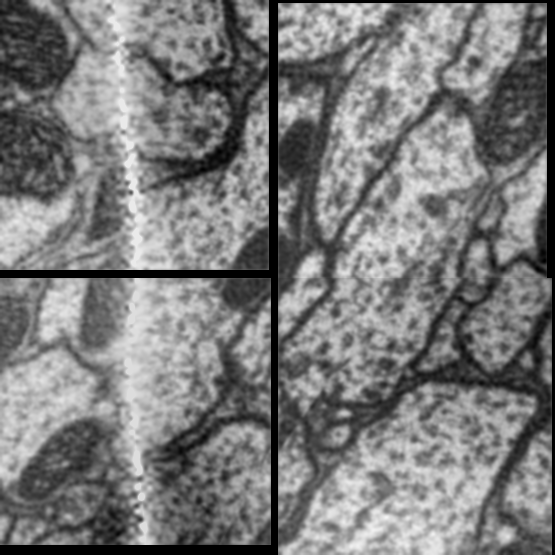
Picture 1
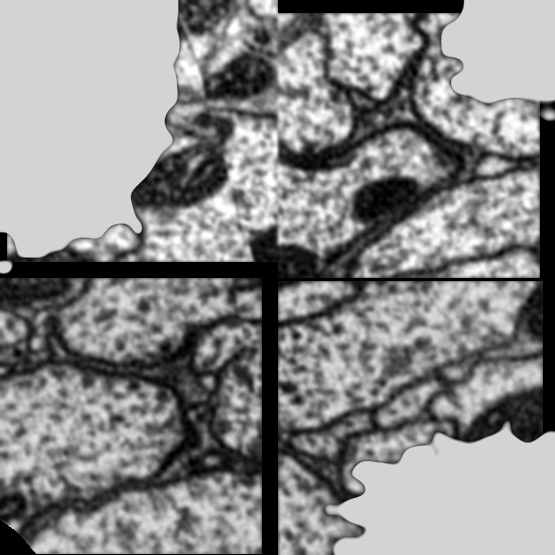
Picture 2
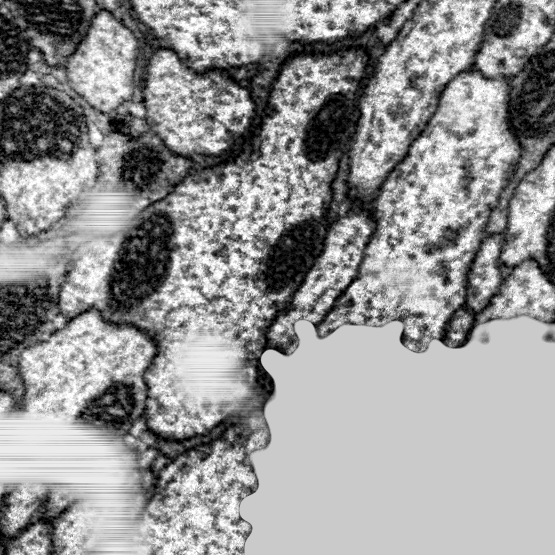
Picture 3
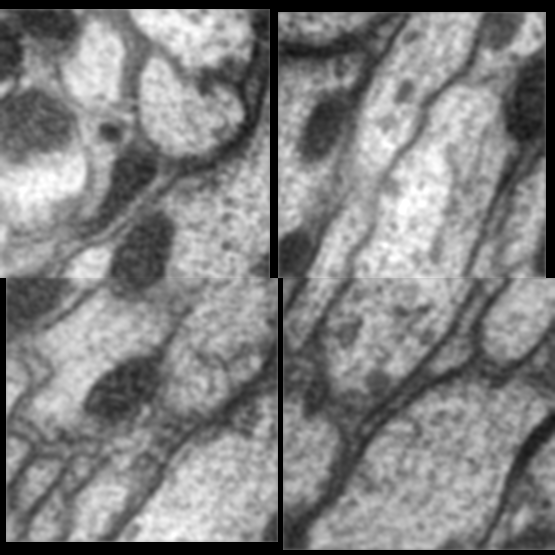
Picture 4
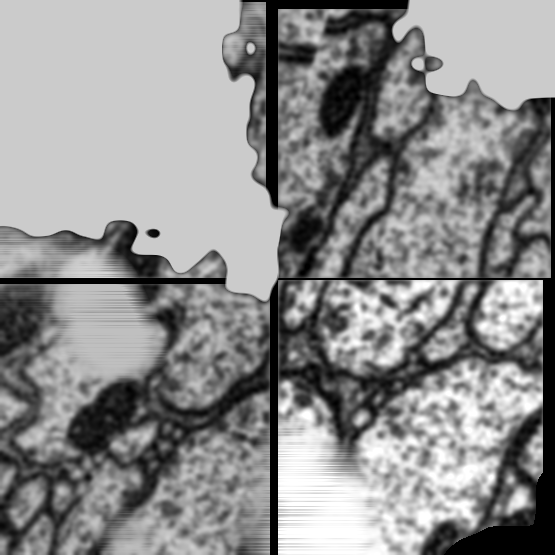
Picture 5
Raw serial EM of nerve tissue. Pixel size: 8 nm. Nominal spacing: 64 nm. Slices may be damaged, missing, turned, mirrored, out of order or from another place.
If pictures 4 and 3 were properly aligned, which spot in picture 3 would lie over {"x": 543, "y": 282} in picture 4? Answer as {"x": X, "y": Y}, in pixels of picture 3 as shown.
{"x": 538, "y": 287}

